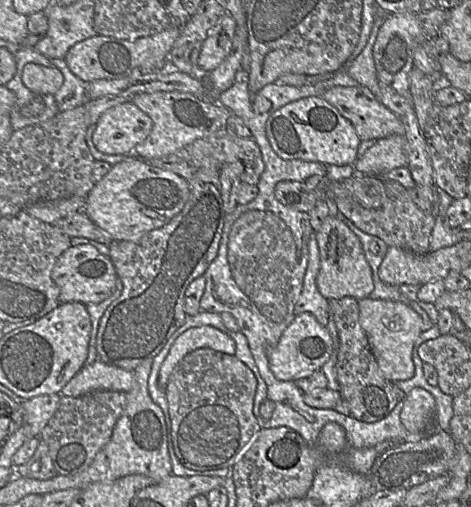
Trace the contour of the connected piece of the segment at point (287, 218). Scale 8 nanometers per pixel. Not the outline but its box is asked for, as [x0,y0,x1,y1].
[200,67,411,449]

